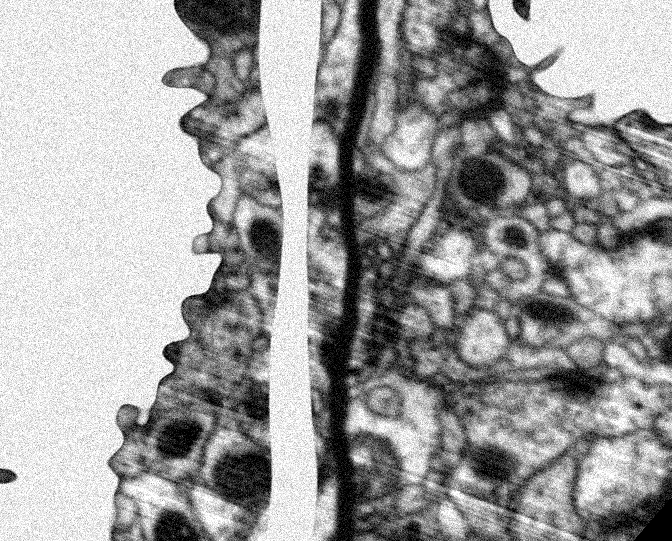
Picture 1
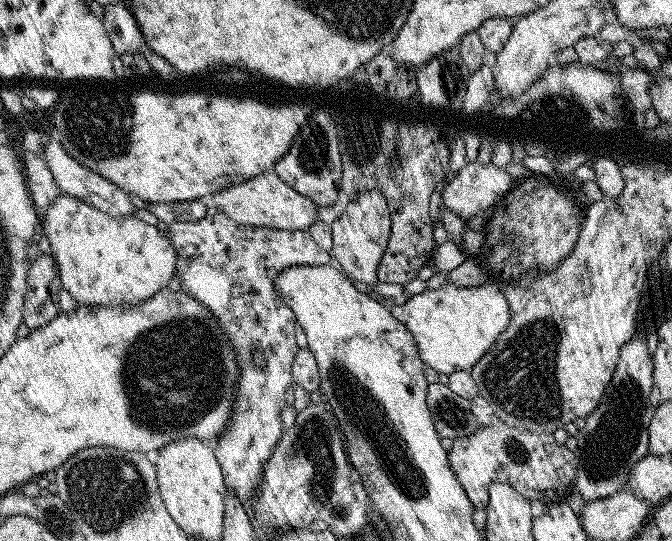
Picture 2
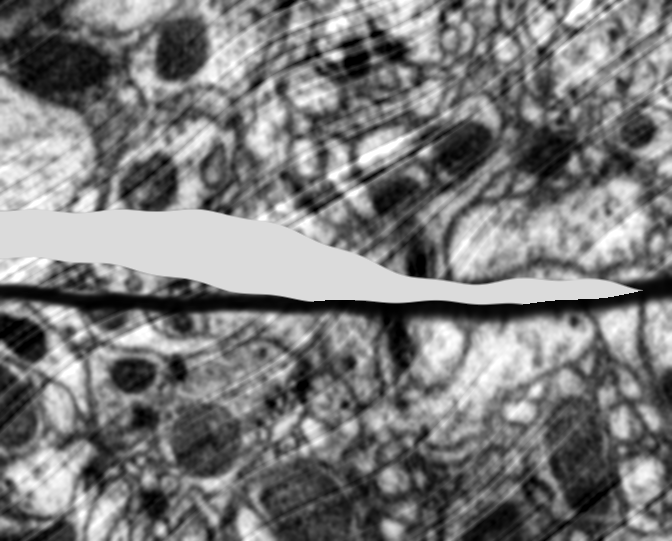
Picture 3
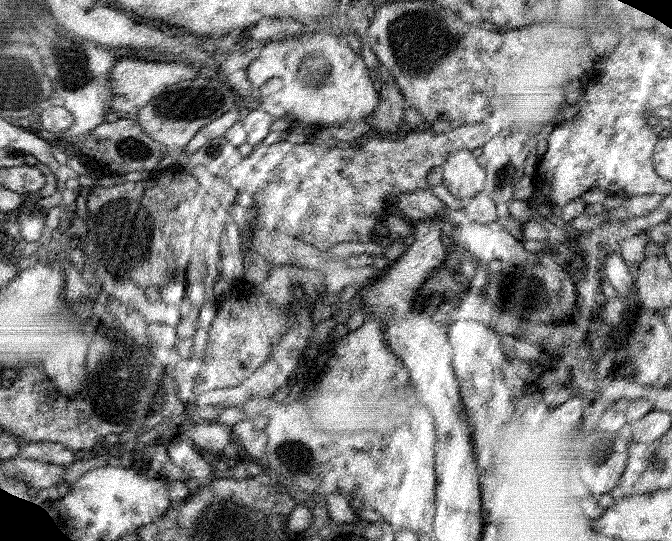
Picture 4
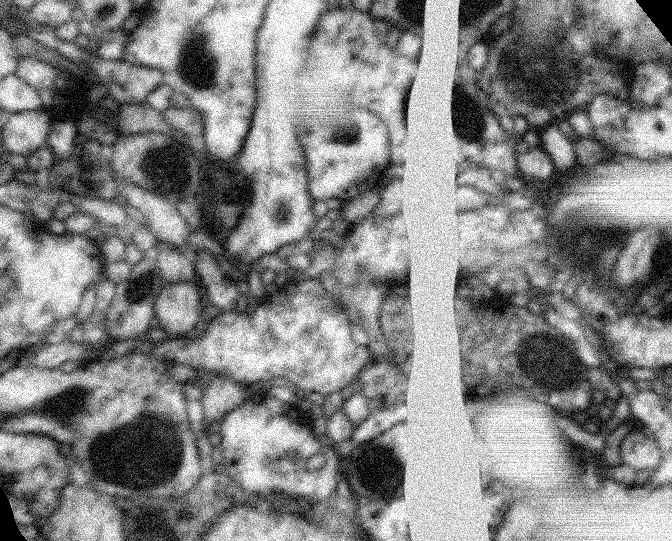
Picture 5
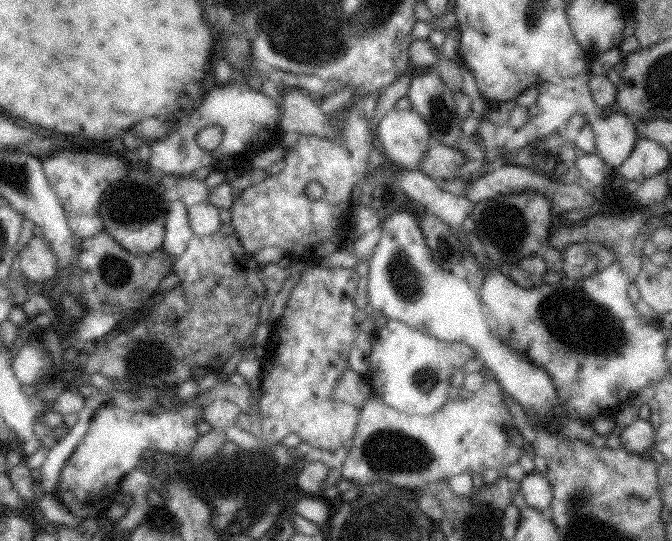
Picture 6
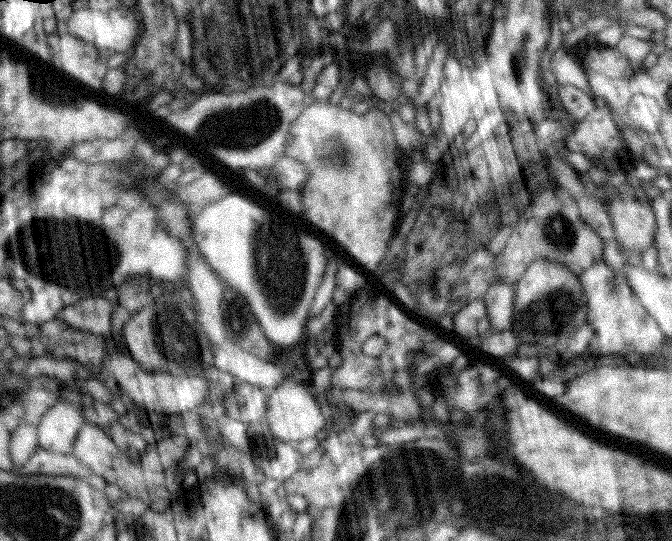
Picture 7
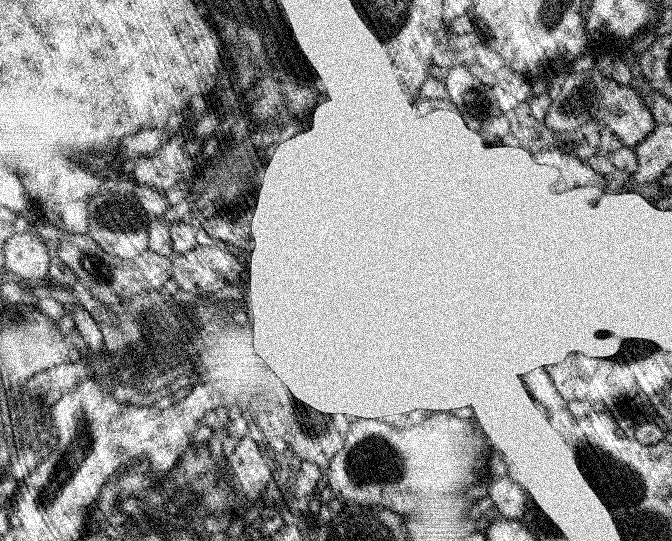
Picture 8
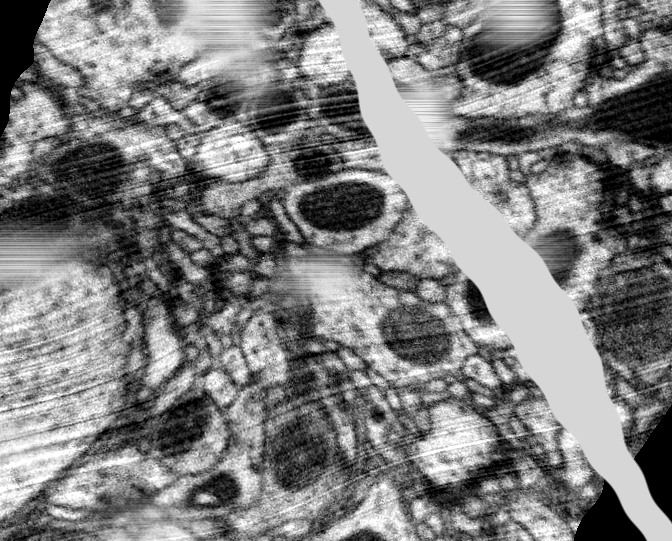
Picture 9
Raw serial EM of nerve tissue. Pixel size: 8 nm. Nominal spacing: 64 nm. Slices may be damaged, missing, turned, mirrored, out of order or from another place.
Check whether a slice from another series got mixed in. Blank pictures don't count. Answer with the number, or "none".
2

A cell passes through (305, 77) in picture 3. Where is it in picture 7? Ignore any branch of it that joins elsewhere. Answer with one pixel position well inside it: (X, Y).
(293, 416)

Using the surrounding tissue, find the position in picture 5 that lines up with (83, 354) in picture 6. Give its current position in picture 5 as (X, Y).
(591, 418)

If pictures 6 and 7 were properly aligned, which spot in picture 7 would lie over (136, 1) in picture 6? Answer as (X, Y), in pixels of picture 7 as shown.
(612, 461)

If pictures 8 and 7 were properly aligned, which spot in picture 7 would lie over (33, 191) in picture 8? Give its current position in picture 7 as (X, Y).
(641, 315)

